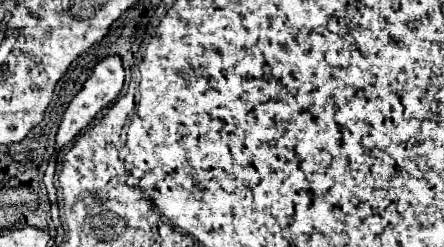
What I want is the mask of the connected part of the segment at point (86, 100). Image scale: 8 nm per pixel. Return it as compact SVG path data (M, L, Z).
M110 56L106 58L104 62L100 62L88 76L88 80L84 82L82 90L72 98L72 102L68 104L64 116L62 116L62 122L58 126L58 132L56 132L56 150L62 150L64 144L68 144L80 130L84 130L94 118L96 114L106 108L122 90L124 86L124 68L122 68L122 60L118 56Z

